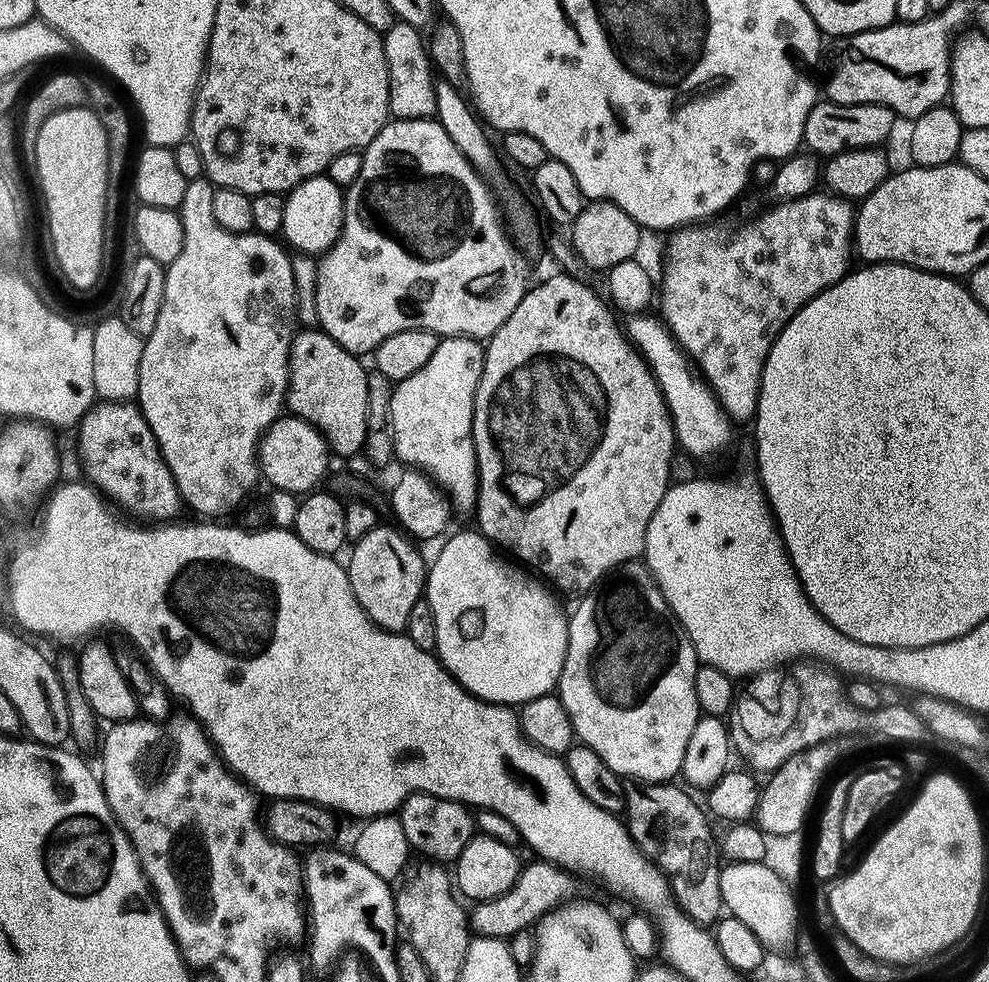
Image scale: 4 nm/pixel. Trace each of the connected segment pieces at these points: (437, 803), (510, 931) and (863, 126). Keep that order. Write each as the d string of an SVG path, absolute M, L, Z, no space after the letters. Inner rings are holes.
M419 792L407 796L398 809L406 842L413 853L421 852L421 857L448 866L466 850L474 835L474 816L465 805L457 800L447 800L432 796L429 792Z
M539 858L533 859L533 864L525 863L520 869L520 877L514 882L506 894L496 896L493 900L482 900L471 905L470 908L470 928L476 936L492 936L496 940L508 940L516 936L519 932L524 932L539 924L541 918L548 912L552 912L559 904L567 904L569 900L577 895L576 884L573 873L565 872L557 864L550 864L547 860Z
M824 98L812 107L806 118L802 144L820 158L829 158L855 148L874 148L884 144L883 140L891 134L896 123L896 113L881 104L836 104Z

